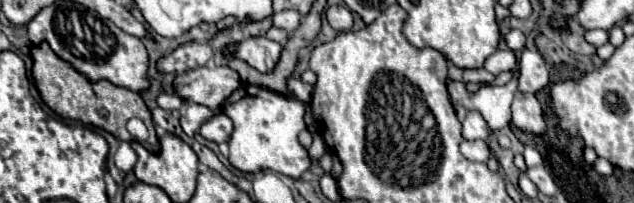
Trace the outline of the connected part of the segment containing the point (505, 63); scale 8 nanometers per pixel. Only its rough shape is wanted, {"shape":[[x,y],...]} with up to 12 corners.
{"shape":[[497,50],[485,60],[491,74],[513,70],[511,50]]}

